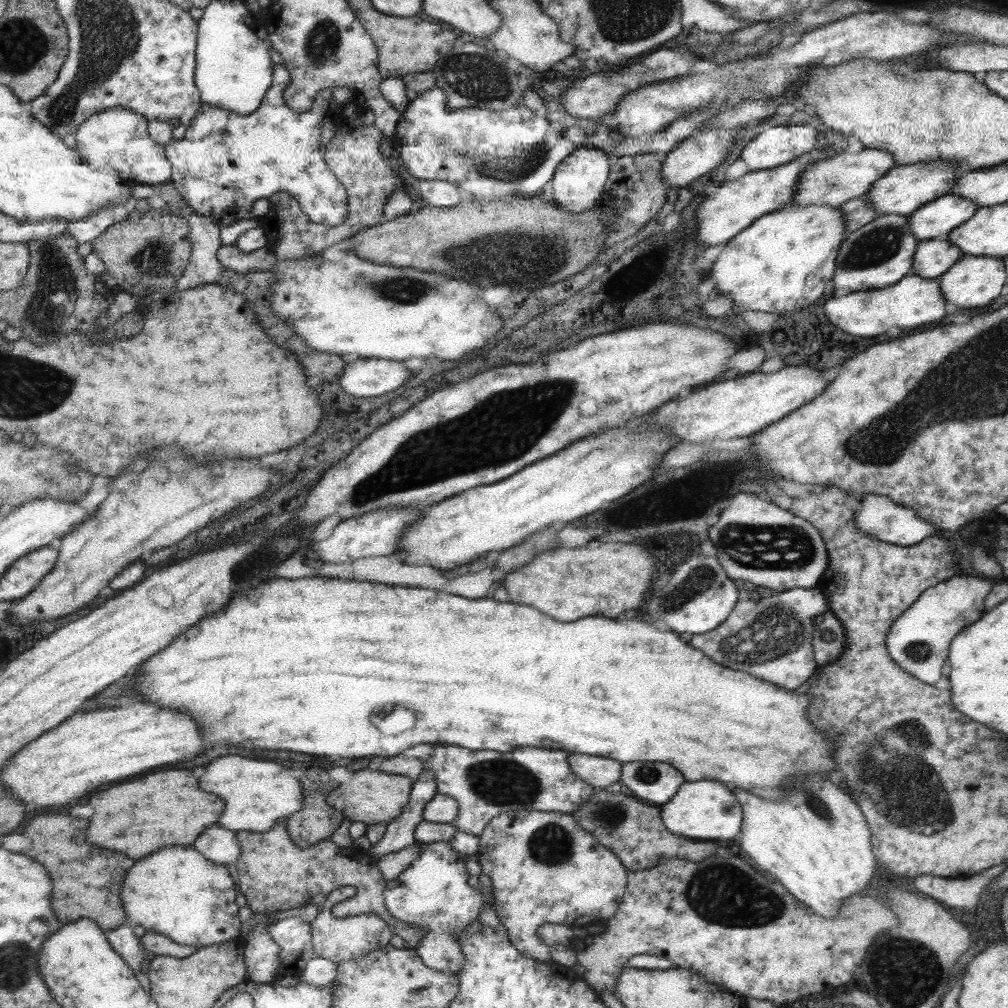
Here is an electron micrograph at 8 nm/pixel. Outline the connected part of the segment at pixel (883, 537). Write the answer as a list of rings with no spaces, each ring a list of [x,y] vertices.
[[[863,493],[859,508],[854,512],[854,520],[857,521],[857,527],[867,536],[900,547],[912,547],[933,534],[931,523],[923,520],[915,509],[897,504],[890,497],[881,494]]]

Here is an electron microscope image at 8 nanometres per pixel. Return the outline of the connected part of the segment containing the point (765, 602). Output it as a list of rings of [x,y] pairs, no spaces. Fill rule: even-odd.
[[[790,588],[775,591],[757,602],[740,600],[725,622],[713,631],[692,635],[691,646],[707,652],[711,660],[731,670],[747,672],[755,678],[772,682],[776,687],[793,691],[810,678],[817,668],[814,660],[813,616],[828,610],[829,601],[820,588]]]

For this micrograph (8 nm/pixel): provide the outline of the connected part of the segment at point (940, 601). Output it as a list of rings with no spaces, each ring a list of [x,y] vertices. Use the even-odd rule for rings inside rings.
[[[965,571],[953,575],[950,579],[926,588],[918,599],[897,619],[891,623],[890,631],[886,634],[886,648],[908,675],[934,685],[941,676],[941,666],[947,660],[947,648],[951,638],[979,620],[983,614],[983,598],[989,594],[991,584],[979,578],[971,578],[971,572]]]

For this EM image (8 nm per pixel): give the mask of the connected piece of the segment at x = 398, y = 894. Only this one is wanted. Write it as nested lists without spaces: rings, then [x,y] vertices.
[[[448,841],[430,842],[429,844],[415,843],[415,845],[420,846],[420,855],[395,879],[386,882],[385,905],[391,916],[422,932],[422,939],[415,950],[421,957],[422,963],[437,972],[453,975],[460,970],[460,964],[464,962],[459,936],[469,923],[478,918],[484,899],[477,889],[473,890],[467,886],[467,872],[465,872],[463,860],[459,860],[459,856],[451,850]]]

